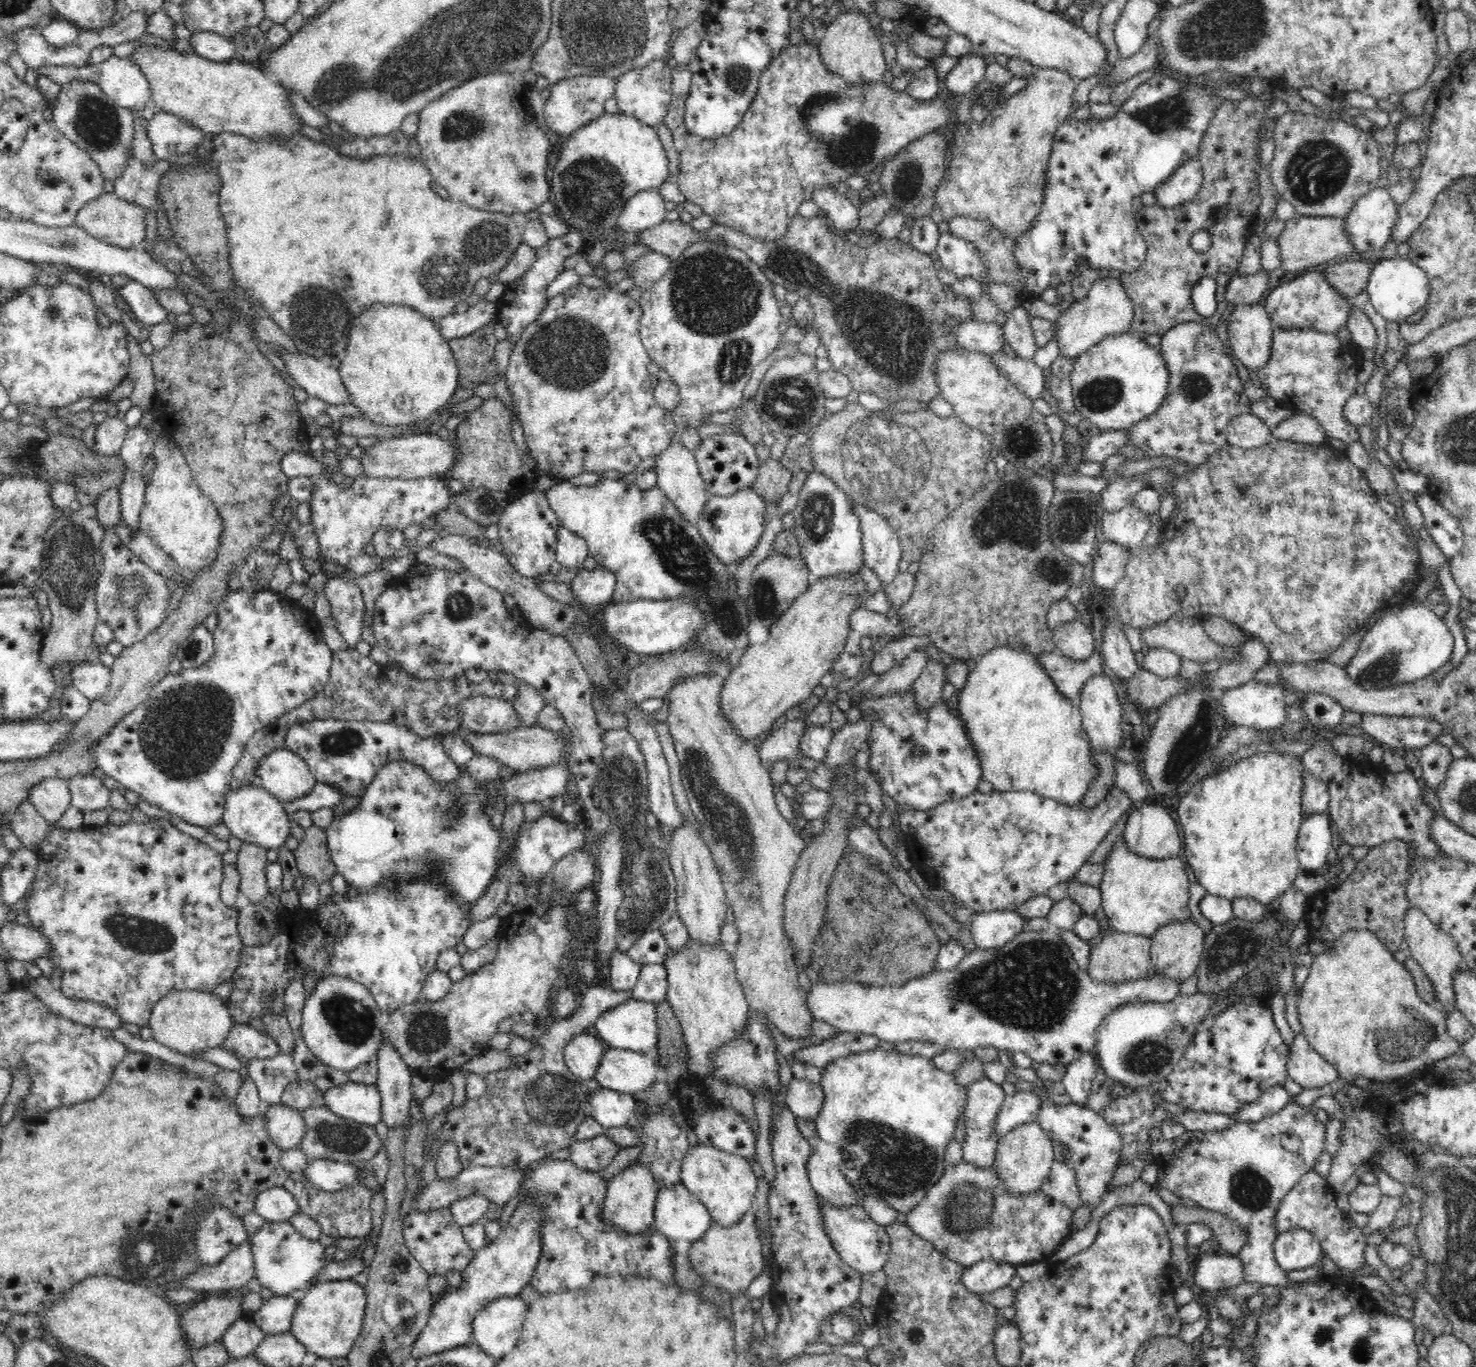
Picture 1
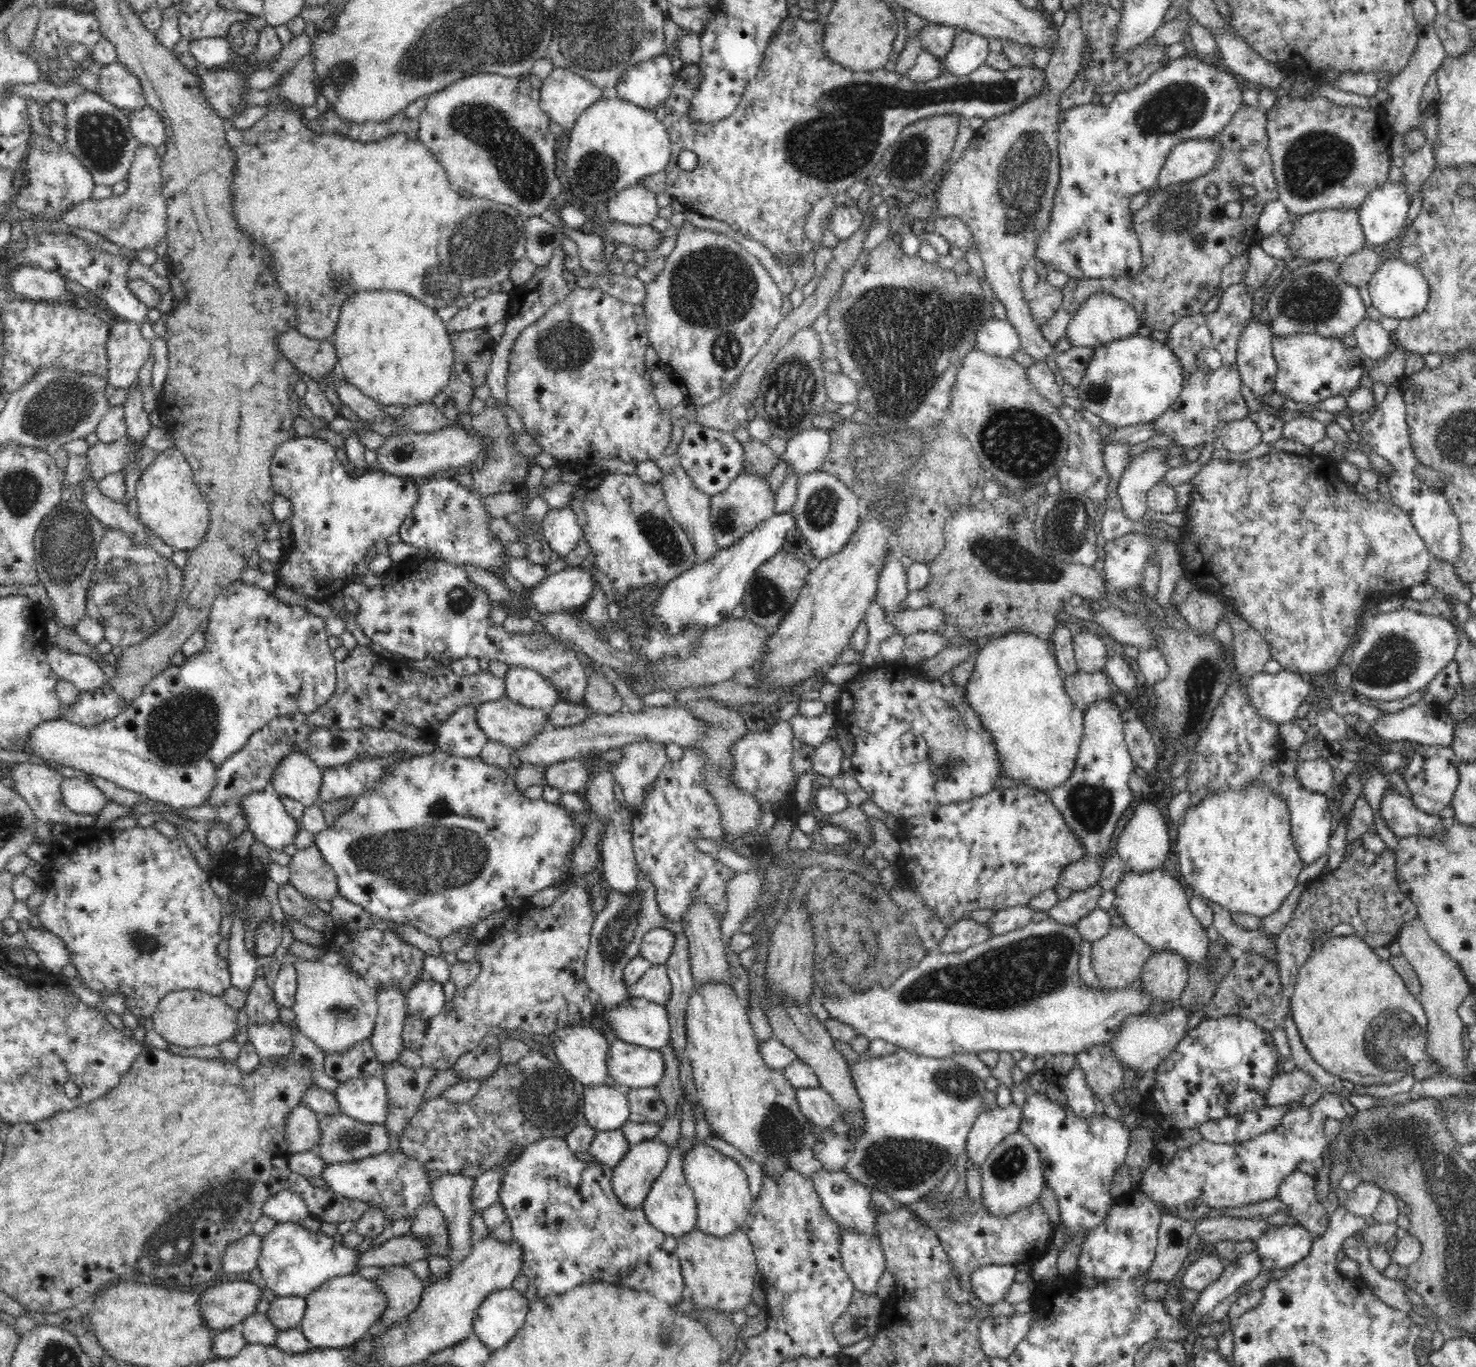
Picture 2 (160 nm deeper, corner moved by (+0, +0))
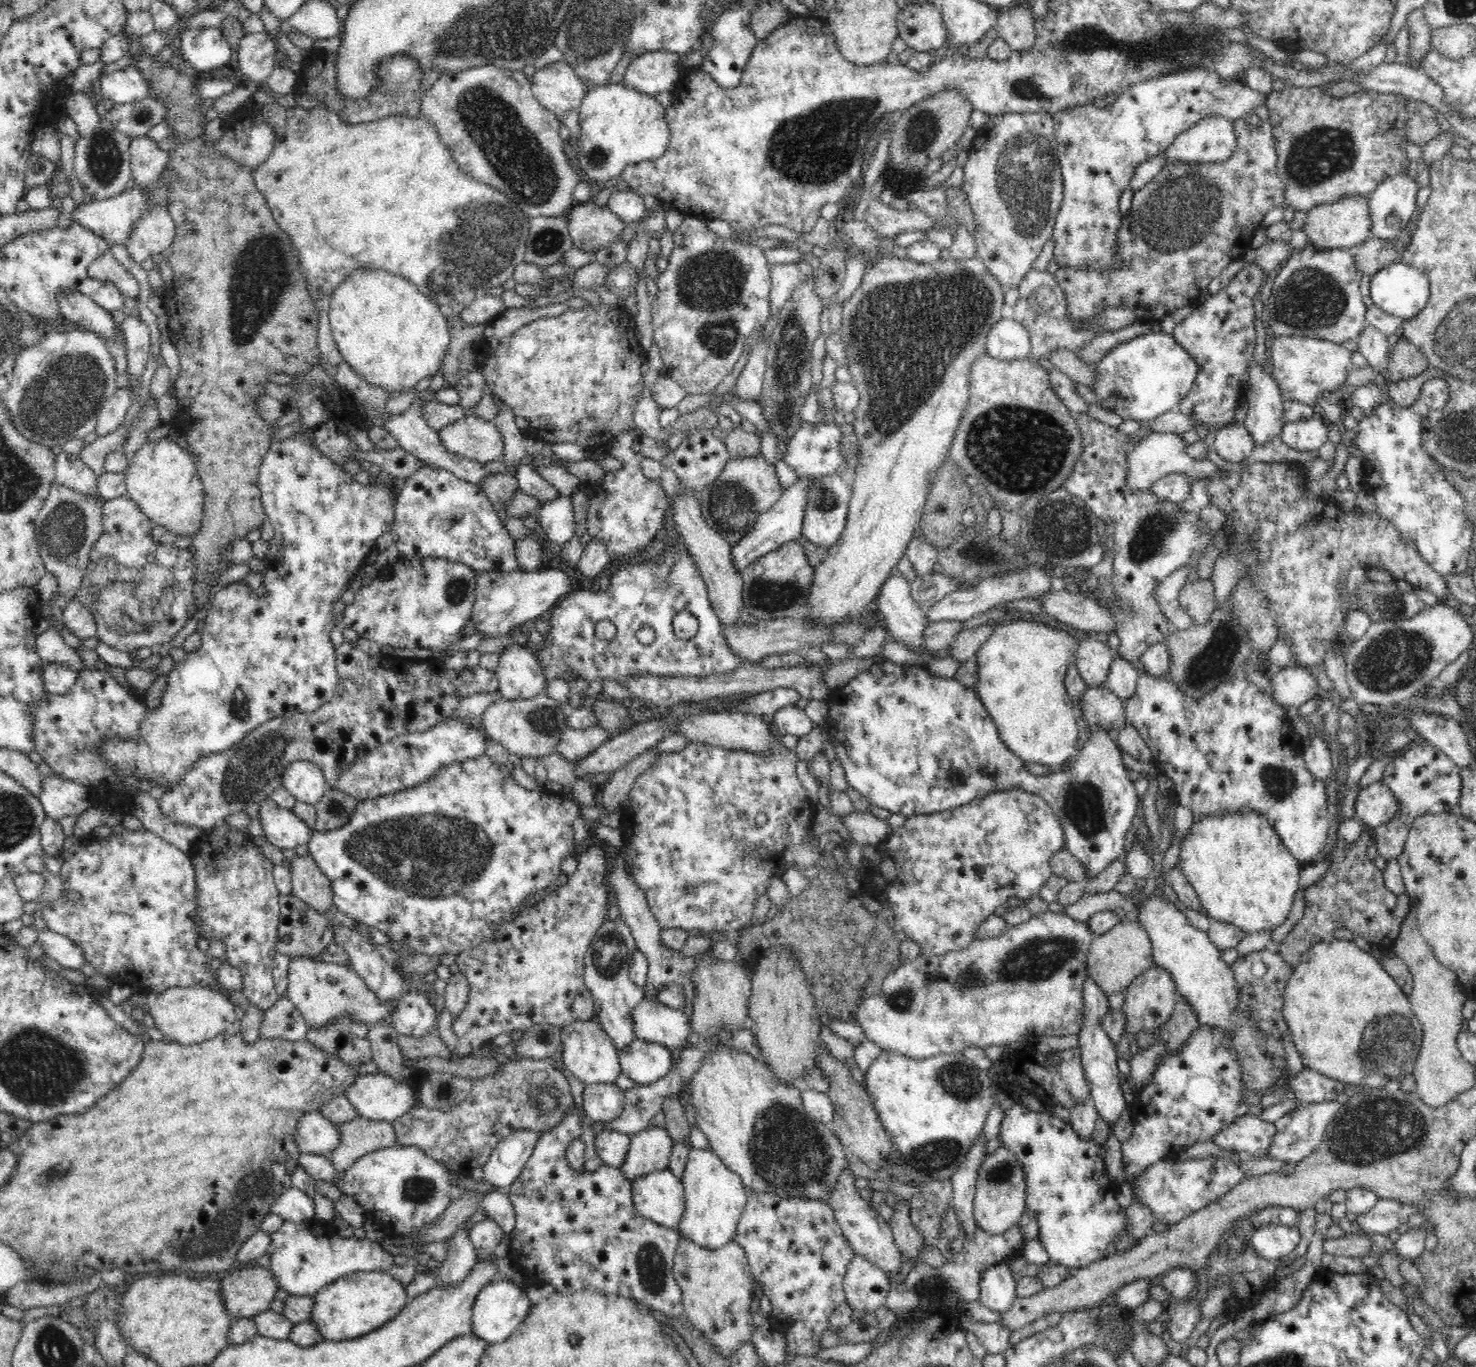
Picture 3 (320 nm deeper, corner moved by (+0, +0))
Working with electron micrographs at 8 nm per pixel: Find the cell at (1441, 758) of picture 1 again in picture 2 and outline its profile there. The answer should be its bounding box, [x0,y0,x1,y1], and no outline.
[1400,746,1459,816]

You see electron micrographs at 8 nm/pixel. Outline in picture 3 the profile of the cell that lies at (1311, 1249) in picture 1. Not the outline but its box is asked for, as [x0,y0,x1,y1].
[1249,1224,1300,1260]

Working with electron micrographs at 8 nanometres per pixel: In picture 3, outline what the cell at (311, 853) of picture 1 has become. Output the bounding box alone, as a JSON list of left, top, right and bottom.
[290,854,334,916]

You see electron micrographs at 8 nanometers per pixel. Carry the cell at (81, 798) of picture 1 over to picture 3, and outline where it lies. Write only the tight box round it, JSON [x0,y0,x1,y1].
[39,775,93,820]

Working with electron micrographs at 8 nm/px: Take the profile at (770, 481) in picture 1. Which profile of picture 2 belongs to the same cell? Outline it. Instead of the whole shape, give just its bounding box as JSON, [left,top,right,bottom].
[743,437,780,478]

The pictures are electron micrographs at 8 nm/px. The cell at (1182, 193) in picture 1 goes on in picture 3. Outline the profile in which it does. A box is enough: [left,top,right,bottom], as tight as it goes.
[1165,115,1235,162]

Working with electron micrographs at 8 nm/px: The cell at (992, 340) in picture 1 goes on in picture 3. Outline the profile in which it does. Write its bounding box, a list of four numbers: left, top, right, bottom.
[986,319,1029,361]

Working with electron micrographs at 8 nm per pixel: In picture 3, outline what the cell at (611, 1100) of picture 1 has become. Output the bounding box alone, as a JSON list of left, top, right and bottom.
[583,1083,625,1123]

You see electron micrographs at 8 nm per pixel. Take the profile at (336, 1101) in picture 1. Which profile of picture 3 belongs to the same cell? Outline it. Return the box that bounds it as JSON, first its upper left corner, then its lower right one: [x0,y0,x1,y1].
[345,1072,418,1120]

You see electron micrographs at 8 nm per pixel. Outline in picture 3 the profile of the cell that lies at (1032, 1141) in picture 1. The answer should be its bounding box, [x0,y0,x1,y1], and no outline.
[973,1148,1026,1234]

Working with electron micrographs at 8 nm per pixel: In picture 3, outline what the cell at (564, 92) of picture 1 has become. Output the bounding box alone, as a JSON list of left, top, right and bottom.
[531,61,589,139]

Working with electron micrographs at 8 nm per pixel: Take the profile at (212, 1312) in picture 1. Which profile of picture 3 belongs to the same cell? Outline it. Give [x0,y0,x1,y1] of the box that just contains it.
[221,1267,279,1320]

